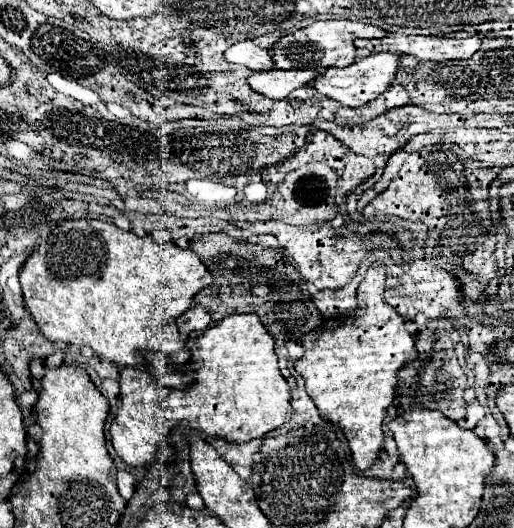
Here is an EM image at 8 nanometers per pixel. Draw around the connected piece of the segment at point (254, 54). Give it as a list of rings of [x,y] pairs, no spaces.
[[[251,40],[235,42],[225,50],[225,60],[231,64],[241,64],[247,66],[249,70],[271,70],[273,62],[269,56],[269,50],[263,50],[255,46]]]

